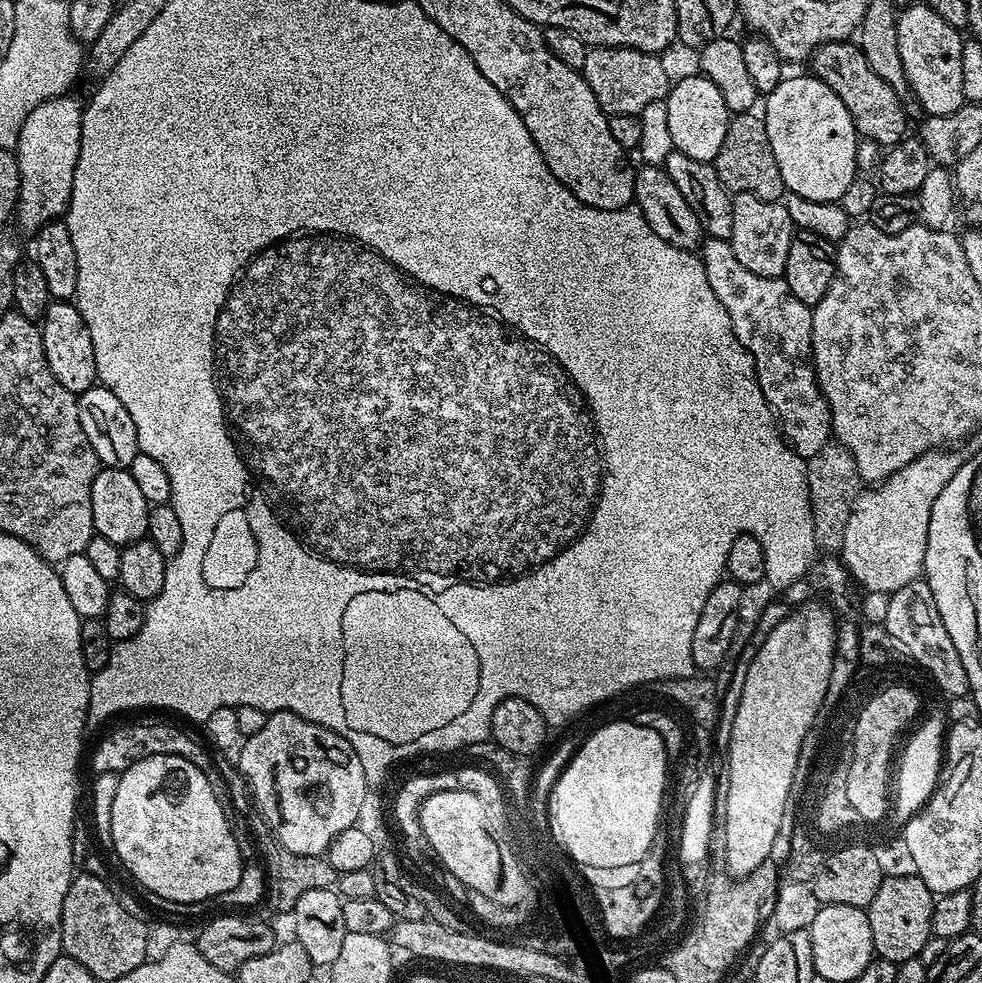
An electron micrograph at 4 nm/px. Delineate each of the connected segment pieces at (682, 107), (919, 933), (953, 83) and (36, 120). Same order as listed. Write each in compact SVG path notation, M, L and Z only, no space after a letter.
M693 74L684 76L668 89L664 100L666 119L670 125L672 147L677 152L698 158L698 162L712 162L725 141L730 113L726 101L722 98L722 90L710 82L710 78Z
M885 875L884 881L878 886L878 894L874 894L874 902L866 910L870 918L870 934L874 938L874 953L879 959L899 966L902 962L919 957L927 940L933 936L933 899L934 894L920 876Z
M926 2L912 4L908 9L901 11L896 17L898 54L901 55L902 68L905 70L906 82L916 100L921 104L921 110L928 116L954 114L965 104L962 94L962 46L965 37L961 29L950 26L935 10L930 10Z
M73 94L56 96L42 102L26 114L22 130L18 134L15 155L20 175L20 197L14 213L15 223L20 223L35 234L49 220L59 220L67 213L72 197L74 170L78 166L78 150L82 138L84 104Z

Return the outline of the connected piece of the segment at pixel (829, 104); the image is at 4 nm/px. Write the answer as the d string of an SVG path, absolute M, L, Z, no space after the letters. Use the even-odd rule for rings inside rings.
M789 75L774 87L763 104L762 117L785 189L793 196L810 198L814 202L839 202L842 194L846 194L846 186L850 186L850 182L858 176L855 160L858 133L850 118L850 110L846 110L842 98L838 98L838 94L834 94L834 90L830 90L830 86L826 86L826 82L817 76Z

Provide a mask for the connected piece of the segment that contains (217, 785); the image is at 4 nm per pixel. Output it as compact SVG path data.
M124 724L121 728L114 729L92 752L93 773L115 772L119 774L125 772L130 766L134 766L134 762L158 754L177 756L194 762L194 766L198 766L198 770L206 774L206 782L210 782L210 790L214 790L222 807L233 806L232 792L228 789L223 774L216 769L215 762L182 729L175 728L172 724Z

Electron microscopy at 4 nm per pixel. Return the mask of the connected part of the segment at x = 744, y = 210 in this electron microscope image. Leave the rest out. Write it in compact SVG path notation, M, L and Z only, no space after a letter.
M737 192L733 195L734 230L731 246L734 258L746 266L746 270L754 270L754 274L783 277L786 258L790 254L790 242L794 235L794 225L787 207L774 200L763 200L754 194Z

